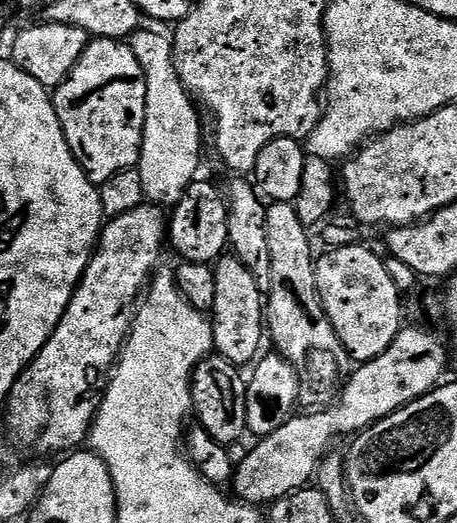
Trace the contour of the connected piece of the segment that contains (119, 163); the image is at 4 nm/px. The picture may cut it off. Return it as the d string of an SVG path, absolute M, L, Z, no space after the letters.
M104 37L88 40L81 59L77 59L77 67L73 67L73 71L69 71L67 81L54 90L57 119L61 119L65 139L77 163L96 187L103 185L105 179L117 175L117 171L138 166L145 131L146 98L147 76L145 71L141 71L141 63L137 63L137 55L133 55L130 44Z

